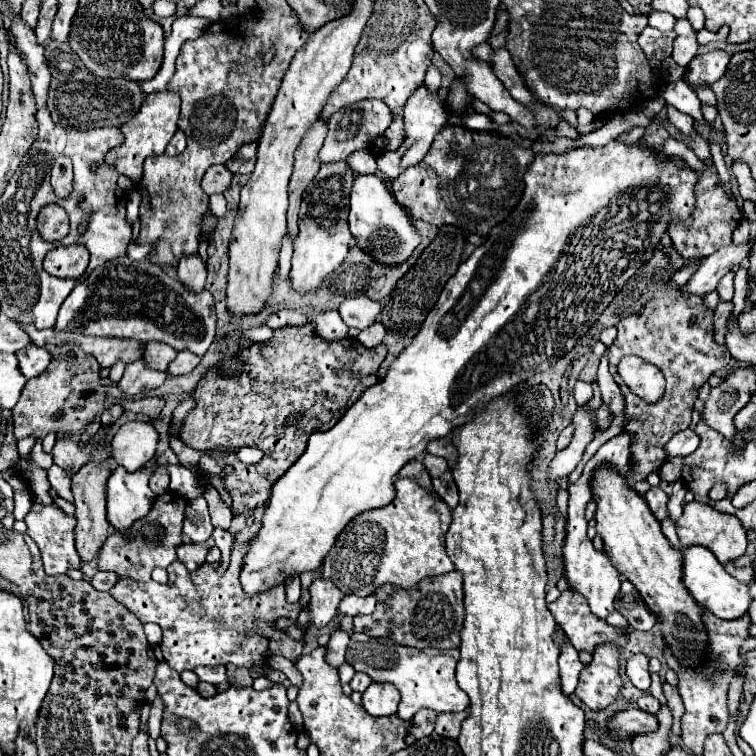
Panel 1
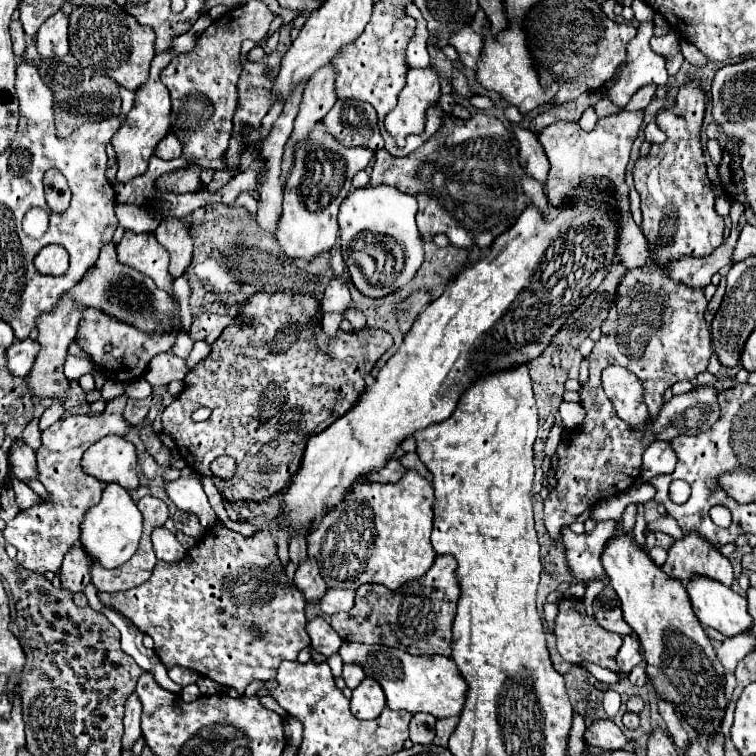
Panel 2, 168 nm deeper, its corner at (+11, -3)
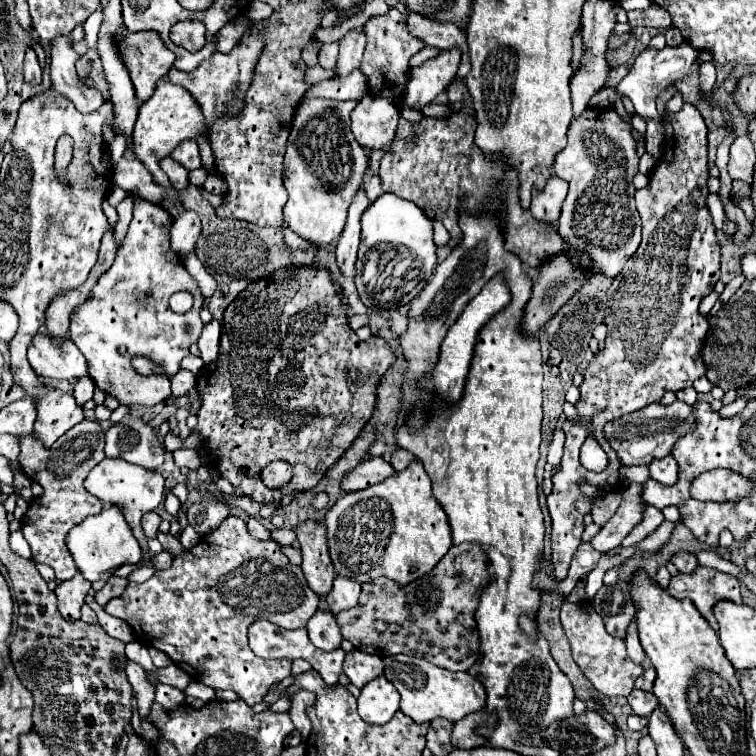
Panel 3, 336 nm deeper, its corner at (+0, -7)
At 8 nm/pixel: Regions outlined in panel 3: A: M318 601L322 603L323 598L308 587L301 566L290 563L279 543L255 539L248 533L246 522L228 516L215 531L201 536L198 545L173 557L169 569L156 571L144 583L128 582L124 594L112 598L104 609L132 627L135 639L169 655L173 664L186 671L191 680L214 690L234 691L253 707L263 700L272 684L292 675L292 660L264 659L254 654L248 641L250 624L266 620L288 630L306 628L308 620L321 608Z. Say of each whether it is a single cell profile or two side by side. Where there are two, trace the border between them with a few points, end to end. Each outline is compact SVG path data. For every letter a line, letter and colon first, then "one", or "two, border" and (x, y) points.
A: one

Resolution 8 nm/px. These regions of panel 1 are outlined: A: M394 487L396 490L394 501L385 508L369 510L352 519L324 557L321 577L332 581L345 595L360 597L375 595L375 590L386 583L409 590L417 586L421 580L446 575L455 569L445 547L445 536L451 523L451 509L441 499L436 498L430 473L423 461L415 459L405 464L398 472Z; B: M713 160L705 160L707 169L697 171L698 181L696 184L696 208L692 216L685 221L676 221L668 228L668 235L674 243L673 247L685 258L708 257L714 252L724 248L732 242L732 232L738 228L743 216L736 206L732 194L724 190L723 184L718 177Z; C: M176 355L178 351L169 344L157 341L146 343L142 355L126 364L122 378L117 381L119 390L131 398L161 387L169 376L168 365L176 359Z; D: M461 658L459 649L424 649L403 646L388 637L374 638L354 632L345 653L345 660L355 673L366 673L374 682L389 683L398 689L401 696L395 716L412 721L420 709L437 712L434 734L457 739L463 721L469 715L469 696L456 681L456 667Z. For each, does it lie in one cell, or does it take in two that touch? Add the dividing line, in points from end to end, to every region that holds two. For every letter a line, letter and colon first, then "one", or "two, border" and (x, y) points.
A: two, border (397, 478), (411, 478), (435, 496)
B: one
C: two, border (142, 354), (144, 360), (150, 366), (166, 371)
D: two, border (468, 709), (463, 709), (459, 712), (446, 711), (437, 713)

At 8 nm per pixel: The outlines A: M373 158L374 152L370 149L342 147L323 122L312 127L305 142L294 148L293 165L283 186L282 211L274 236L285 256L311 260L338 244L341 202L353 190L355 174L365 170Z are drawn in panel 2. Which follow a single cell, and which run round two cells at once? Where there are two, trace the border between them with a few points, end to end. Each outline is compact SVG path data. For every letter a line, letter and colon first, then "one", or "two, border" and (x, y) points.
A: one

